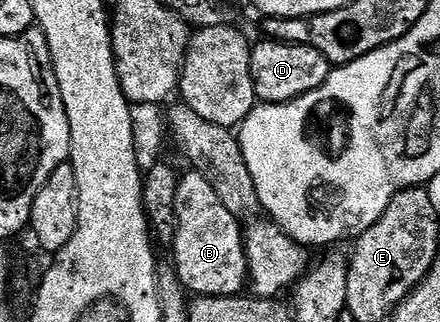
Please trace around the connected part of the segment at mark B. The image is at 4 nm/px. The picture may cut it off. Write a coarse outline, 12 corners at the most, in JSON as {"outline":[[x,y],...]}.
{"outline":[[181,173],[172,263],[194,296],[237,296],[244,228],[204,174]]}

